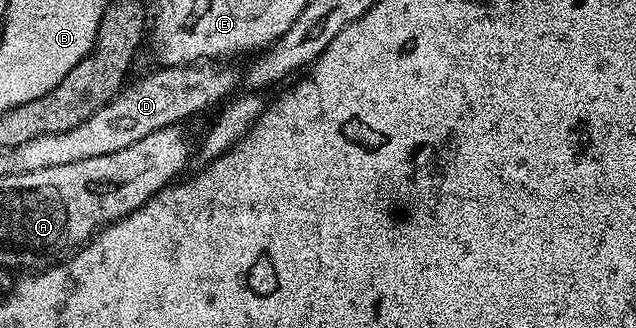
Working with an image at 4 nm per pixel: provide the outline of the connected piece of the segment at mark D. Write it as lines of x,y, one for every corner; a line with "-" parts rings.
195,63
193,65
168,65
158,67
155,73
142,77
139,81
131,80
106,105
101,105
94,113
88,115
82,123
77,123
68,131
58,134
36,134
16,149
18,161
23,170
43,169
44,167
60,167
60,163
75,163
80,159
92,159
96,155
108,155
112,151
120,151
137,140
144,139
160,128
185,122
185,117
198,113
208,105
214,105
228,93
240,85
240,73
230,63

